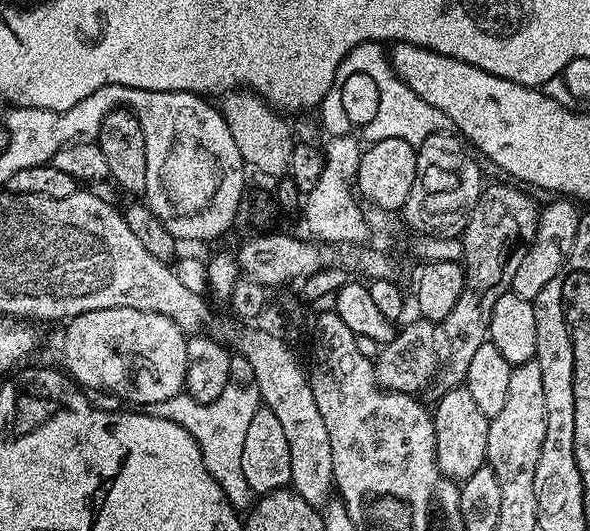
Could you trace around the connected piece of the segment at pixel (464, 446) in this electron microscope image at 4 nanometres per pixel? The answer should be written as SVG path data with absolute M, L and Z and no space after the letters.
M464 387L444 390L440 396L437 409L432 410L437 465L450 479L463 483L471 475L475 475L475 471L479 471L481 465L486 464L490 417L483 415L483 411L479 411L471 391L467 391Z

